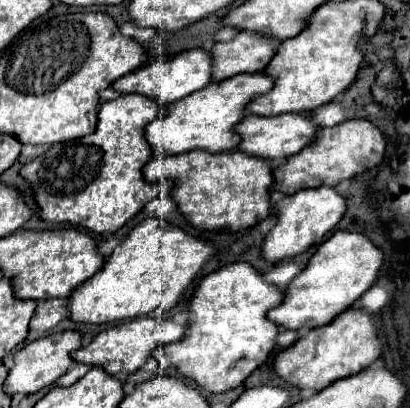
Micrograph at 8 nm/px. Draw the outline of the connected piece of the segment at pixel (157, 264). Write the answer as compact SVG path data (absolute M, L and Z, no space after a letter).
M148 218L147 221L139 223L129 231L125 241L115 247L115 251L105 259L103 269L99 269L93 277L89 277L85 283L79 285L79 289L73 289L73 295L67 297L67 309L69 317L75 323L113 323L113 321L123 321L123 319L133 319L133 317L143 317L157 307L163 307L169 311L175 307L181 299L189 297L191 289L195 287L195 277L205 265L205 261L211 259L211 255L217 251L215 245L197 239L175 225L160 218Z

